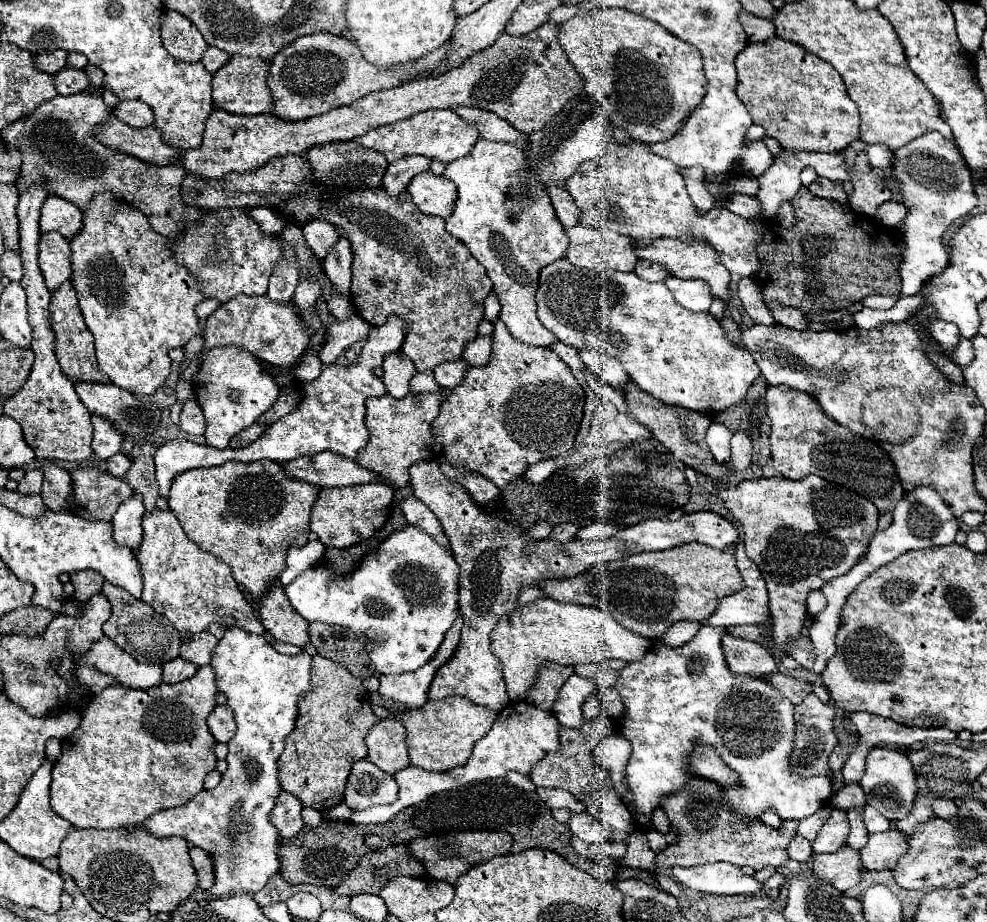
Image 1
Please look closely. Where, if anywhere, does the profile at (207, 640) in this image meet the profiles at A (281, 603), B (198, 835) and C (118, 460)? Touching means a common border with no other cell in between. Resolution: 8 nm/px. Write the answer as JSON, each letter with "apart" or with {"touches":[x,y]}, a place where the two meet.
{"A":"apart","B":{"touches":[212,651]},"C":"apart"}

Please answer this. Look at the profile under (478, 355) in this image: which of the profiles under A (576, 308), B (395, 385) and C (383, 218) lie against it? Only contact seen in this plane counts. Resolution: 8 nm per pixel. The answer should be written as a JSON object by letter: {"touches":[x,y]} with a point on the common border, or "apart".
{"A":"apart","B":"apart","C":{"touches":[471,341]}}

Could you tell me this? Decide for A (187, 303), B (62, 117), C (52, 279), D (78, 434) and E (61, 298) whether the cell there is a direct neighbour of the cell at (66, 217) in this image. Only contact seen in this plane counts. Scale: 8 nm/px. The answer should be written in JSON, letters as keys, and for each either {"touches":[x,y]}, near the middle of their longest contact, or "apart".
{"A":{"touches":[81,225]},"B":{"touches":[66,199]},"C":{"touches":[58,231]},"D":{"touches":[40,213]},"E":"apart"}

